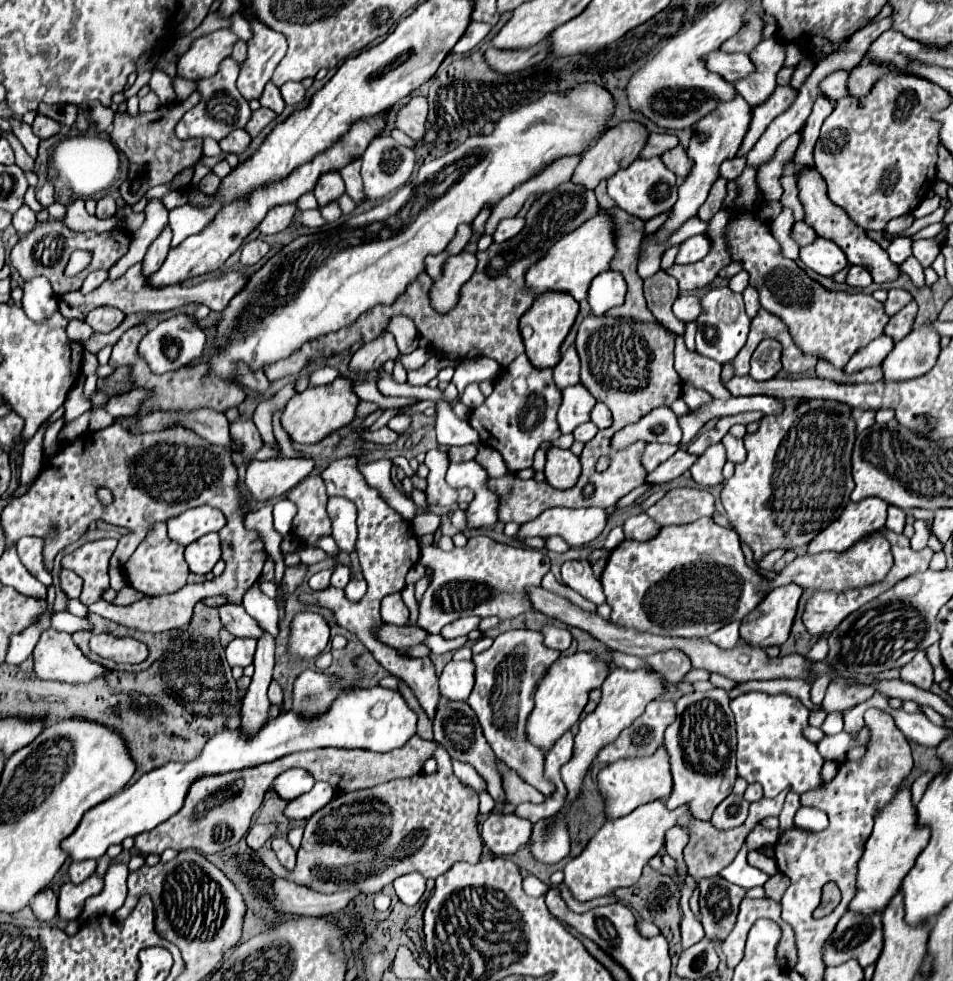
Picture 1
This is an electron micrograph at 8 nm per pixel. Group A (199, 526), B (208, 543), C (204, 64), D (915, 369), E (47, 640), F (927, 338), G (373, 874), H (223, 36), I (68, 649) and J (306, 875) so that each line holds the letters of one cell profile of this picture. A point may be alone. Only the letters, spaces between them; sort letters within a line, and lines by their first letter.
A
B
C H
D F
E I
G J

